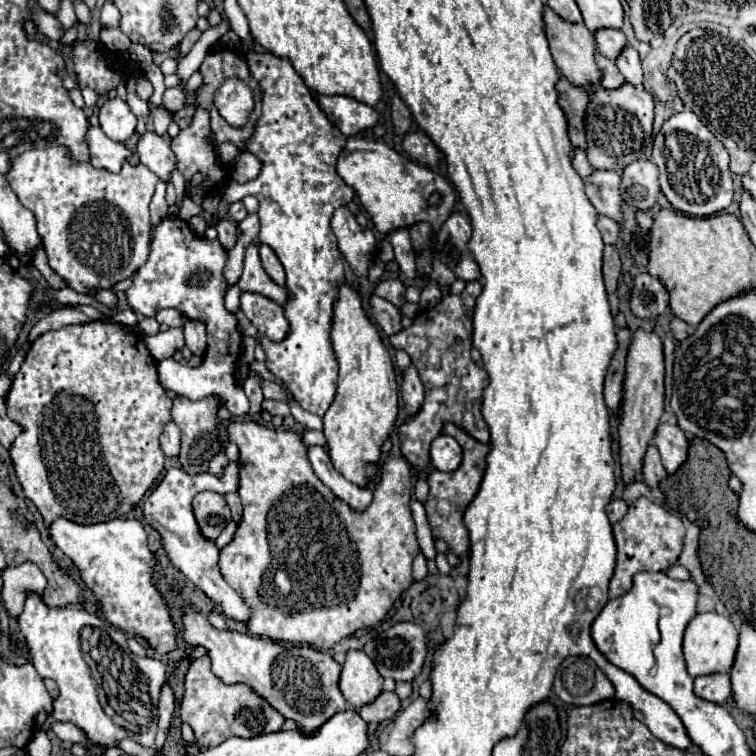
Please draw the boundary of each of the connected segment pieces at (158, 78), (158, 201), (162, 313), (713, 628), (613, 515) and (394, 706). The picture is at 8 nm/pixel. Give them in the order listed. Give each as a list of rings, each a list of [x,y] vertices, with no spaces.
[[[152,63],[144,69],[144,75],[145,73],[146,78],[152,83],[154,88],[153,95],[149,101],[154,107],[163,107],[162,97],[166,87],[164,84],[164,75],[161,72],[160,67]]]
[[[160,181],[156,185],[156,193],[152,197],[152,203],[150,203],[150,217],[152,217],[152,225],[156,225],[160,219],[164,219],[168,215],[168,205],[166,205],[166,181]]]
[[[160,309],[156,313],[156,321],[166,323],[168,327],[182,327],[186,323],[186,317],[176,309]]]
[[[698,613],[686,627],[684,633],[684,659],[688,673],[692,677],[710,675],[710,673],[726,673],[734,663],[734,653],[738,647],[738,631],[734,623],[720,613]]]
[[[614,499],[614,501],[610,501],[608,503],[608,507],[606,507],[606,513],[608,513],[608,519],[610,519],[610,523],[614,525],[616,521],[620,521],[624,515],[626,515],[626,503],[622,501],[622,499]]]
[[[380,693],[372,703],[362,705],[358,709],[358,715],[366,721],[366,723],[382,723],[392,719],[400,709],[400,699],[396,697],[396,693]]]

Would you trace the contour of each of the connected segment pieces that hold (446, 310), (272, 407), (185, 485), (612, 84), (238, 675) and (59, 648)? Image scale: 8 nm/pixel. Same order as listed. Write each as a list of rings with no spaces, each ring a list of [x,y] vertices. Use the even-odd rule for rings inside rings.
[[[478,281],[466,283],[466,289],[460,295],[446,295],[434,309],[420,311],[412,327],[402,329],[394,337],[390,337],[390,343],[394,345],[394,349],[404,349],[410,355],[412,365],[418,369],[418,375],[426,391],[420,411],[398,427],[400,451],[416,473],[426,471],[432,439],[438,433],[442,433],[442,427],[446,423],[460,425],[460,415],[466,409],[470,409],[478,419],[478,441],[488,443],[490,439],[488,427],[480,413],[482,393],[488,385],[488,373],[482,367],[478,367],[470,357],[472,315],[474,315],[476,297],[480,295],[480,291],[482,291],[482,285]]]
[[[264,399],[262,401],[262,411],[268,411],[270,415],[290,415],[290,407],[286,401],[272,401],[272,399]]]
[[[228,463],[222,471],[220,477],[210,475],[210,473],[202,473],[198,477],[190,477],[186,473],[182,473],[182,469],[168,469],[166,475],[162,477],[160,485],[150,493],[150,497],[144,501],[144,521],[152,527],[152,529],[166,529],[174,535],[160,535],[162,539],[162,547],[168,555],[168,559],[172,561],[172,565],[182,571],[198,589],[202,589],[220,609],[226,617],[232,617],[236,621],[246,621],[248,619],[248,609],[242,601],[242,597],[222,579],[220,567],[218,567],[218,549],[212,541],[206,541],[200,531],[198,531],[198,523],[194,521],[194,513],[192,508],[192,500],[196,493],[200,491],[216,491],[216,493],[228,493],[234,491],[238,483],[238,465],[236,463]]]
[[[596,53],[596,65],[598,65],[600,73],[602,73],[600,87],[604,87],[604,89],[616,89],[618,85],[624,83],[622,73],[618,71],[618,67],[614,65],[612,59],[606,59],[606,57],[602,57],[600,53]]]
[[[196,605],[182,607],[182,641],[188,651],[204,647],[212,663],[212,673],[226,685],[244,683],[258,697],[266,699],[284,719],[298,723],[304,735],[316,733],[332,715],[346,711],[346,699],[338,691],[340,665],[330,653],[316,651],[308,645],[284,647],[272,639],[262,639],[248,633],[218,631],[210,621],[198,611]],[[290,653],[292,653],[292,679],[290,679]]]
[[[28,591],[24,601],[24,611],[18,615],[18,625],[22,637],[28,643],[32,665],[40,673],[40,677],[54,679],[60,695],[54,699],[54,713],[43,724],[47,732],[54,721],[72,721],[76,723],[94,743],[112,747],[120,739],[128,737],[144,747],[154,747],[156,725],[158,725],[158,695],[160,687],[166,681],[166,667],[162,661],[152,657],[138,657],[128,647],[128,637],[124,631],[90,615],[86,609],[78,607],[48,607],[40,593]],[[84,625],[92,625],[102,629],[108,637],[108,653],[98,663],[98,673],[104,677],[110,675],[110,681],[96,681],[90,675],[88,663],[80,651],[80,629]]]

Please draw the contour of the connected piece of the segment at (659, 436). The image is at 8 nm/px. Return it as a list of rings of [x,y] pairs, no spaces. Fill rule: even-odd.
[[[660,423],[654,435],[654,445],[662,455],[662,465],[668,473],[674,473],[686,459],[688,437],[678,425]]]

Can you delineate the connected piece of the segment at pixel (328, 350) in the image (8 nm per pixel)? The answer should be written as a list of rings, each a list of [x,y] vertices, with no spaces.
[[[248,53],[246,63],[250,67],[250,73],[258,79],[260,87],[264,89],[262,117],[258,121],[254,137],[250,139],[250,145],[246,147],[250,153],[254,153],[264,163],[264,167],[256,179],[242,183],[242,185],[230,185],[228,191],[224,193],[224,199],[228,199],[228,195],[234,195],[234,193],[246,193],[246,195],[254,195],[260,201],[258,239],[266,243],[268,247],[272,247],[272,251],[276,253],[276,257],[280,259],[286,271],[288,299],[282,305],[282,309],[286,313],[290,329],[282,341],[270,341],[268,337],[256,331],[256,327],[246,319],[242,311],[236,313],[238,329],[242,335],[254,337],[258,341],[258,345],[266,353],[268,371],[286,389],[290,389],[296,403],[308,413],[322,417],[332,405],[336,397],[336,389],[338,389],[338,361],[336,361],[332,341],[330,341],[330,329],[332,329],[330,323],[332,323],[332,303],[336,299],[336,289],[338,289],[338,283],[344,279],[344,265],[342,265],[342,253],[338,251],[338,245],[336,245],[336,237],[330,229],[330,217],[338,207],[348,205],[348,201],[352,201],[354,197],[352,187],[348,187],[336,175],[336,159],[340,151],[344,149],[346,135],[342,135],[318,109],[312,91],[306,87],[302,77],[294,71],[294,67],[286,59],[280,59],[272,53]]]

